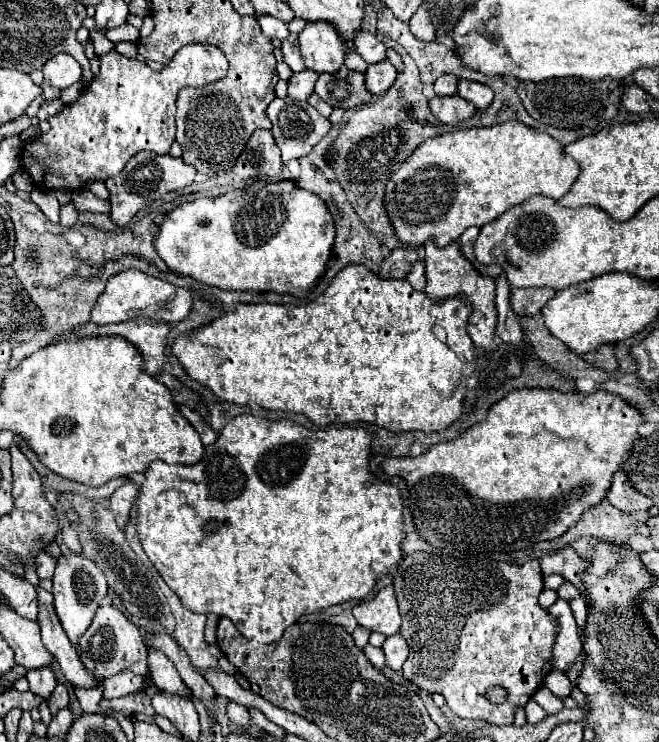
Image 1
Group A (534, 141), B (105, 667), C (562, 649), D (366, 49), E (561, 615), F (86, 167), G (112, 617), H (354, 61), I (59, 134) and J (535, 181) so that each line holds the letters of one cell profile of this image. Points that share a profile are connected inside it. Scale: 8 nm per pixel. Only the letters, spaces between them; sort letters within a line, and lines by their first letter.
A J
B G
C E
D
F I
H

